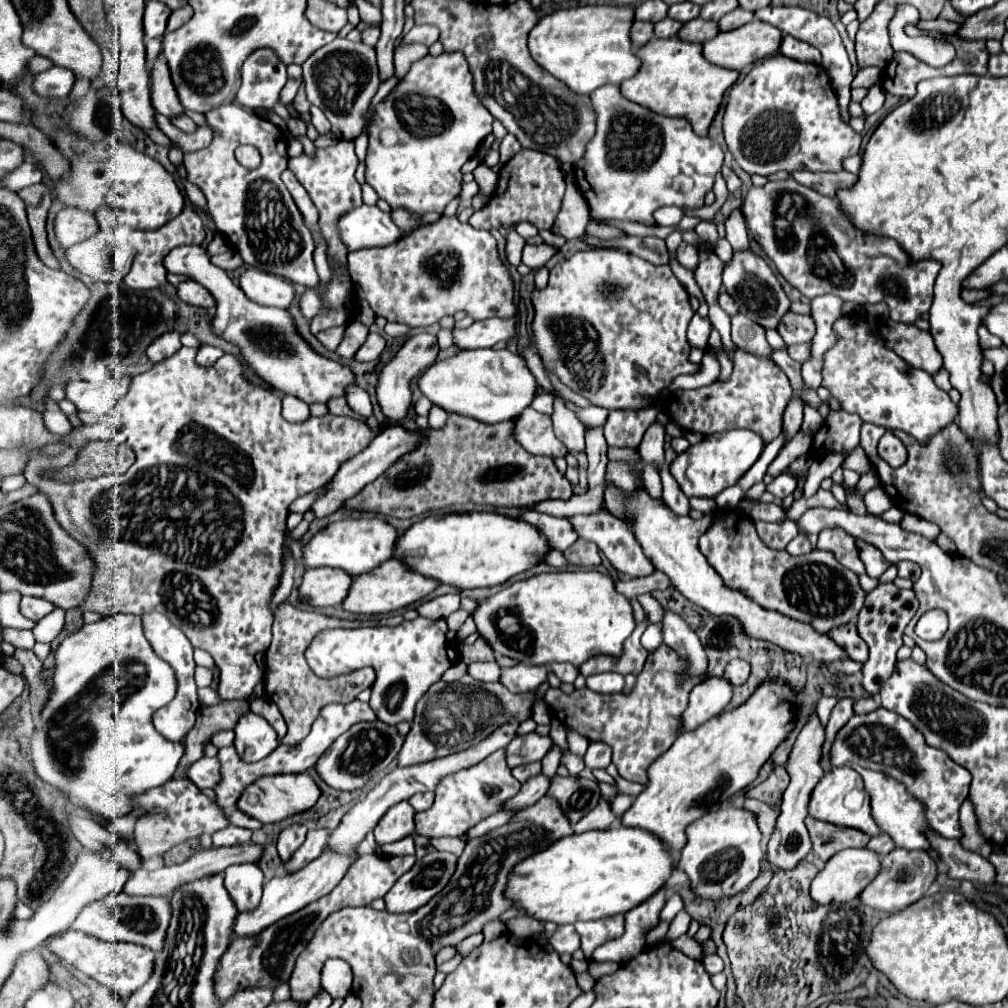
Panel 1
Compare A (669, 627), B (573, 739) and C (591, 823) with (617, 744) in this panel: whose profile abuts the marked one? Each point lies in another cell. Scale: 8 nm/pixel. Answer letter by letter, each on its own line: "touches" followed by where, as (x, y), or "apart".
A: touches (679, 657)
B: touches (579, 733)
C: apart

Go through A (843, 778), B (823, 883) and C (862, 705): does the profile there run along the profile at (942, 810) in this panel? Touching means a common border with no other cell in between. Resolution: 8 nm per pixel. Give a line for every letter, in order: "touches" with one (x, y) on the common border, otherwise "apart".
A: touches (841, 766)
B: apart
C: touches (867, 712)

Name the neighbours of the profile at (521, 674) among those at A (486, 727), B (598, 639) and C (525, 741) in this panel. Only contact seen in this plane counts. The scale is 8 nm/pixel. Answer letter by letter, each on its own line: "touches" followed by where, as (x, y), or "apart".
A: touches (512, 691)
B: touches (532, 664)
C: apart

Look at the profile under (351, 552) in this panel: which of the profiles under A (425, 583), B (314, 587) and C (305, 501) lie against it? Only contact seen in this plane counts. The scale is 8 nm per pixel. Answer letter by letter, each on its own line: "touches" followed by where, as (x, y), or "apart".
A: touches (373, 568)
B: touches (332, 568)
C: apart

